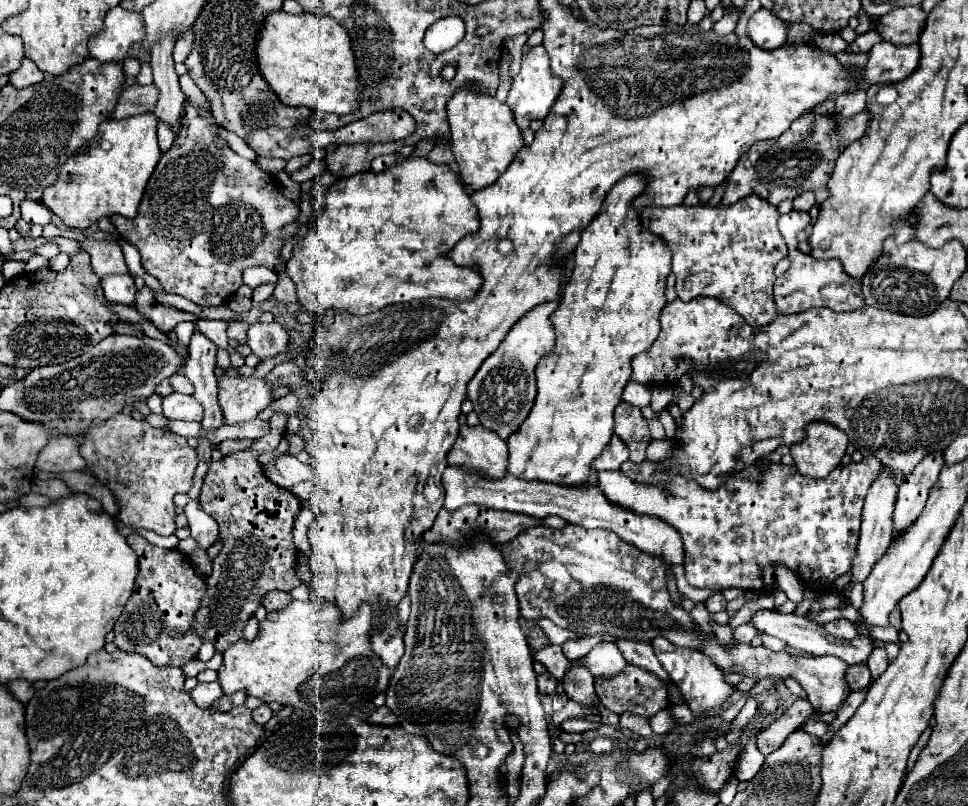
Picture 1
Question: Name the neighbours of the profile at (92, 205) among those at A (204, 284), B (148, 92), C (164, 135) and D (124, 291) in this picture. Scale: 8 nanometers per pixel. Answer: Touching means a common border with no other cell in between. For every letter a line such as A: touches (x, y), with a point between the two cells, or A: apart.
A: touches (142, 194)
B: touches (130, 115)
C: touches (157, 137)
D: apart

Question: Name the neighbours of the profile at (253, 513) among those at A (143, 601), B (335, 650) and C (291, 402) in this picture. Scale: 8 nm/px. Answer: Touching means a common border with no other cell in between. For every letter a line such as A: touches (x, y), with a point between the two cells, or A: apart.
A: touches (196, 612)
B: touches (231, 645)
C: touches (278, 412)

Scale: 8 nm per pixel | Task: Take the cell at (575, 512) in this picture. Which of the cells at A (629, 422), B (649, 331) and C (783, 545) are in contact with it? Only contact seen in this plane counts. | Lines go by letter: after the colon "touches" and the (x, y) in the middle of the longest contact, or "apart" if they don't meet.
A: apart
B: touches (544, 480)
C: touches (648, 515)

